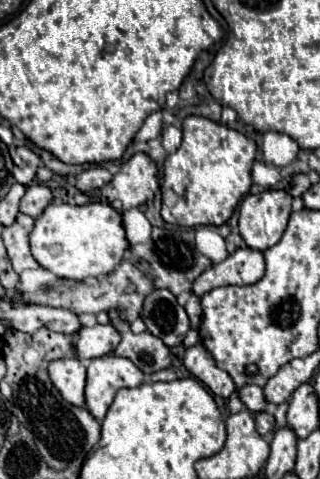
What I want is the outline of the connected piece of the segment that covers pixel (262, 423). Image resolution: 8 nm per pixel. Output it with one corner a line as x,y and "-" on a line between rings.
263,411
263,413
253,413
253,417
255,417
257,431
259,431
261,435
267,435
267,433
271,433
271,431
273,431
273,423
275,423
273,413
269,413
269,411

